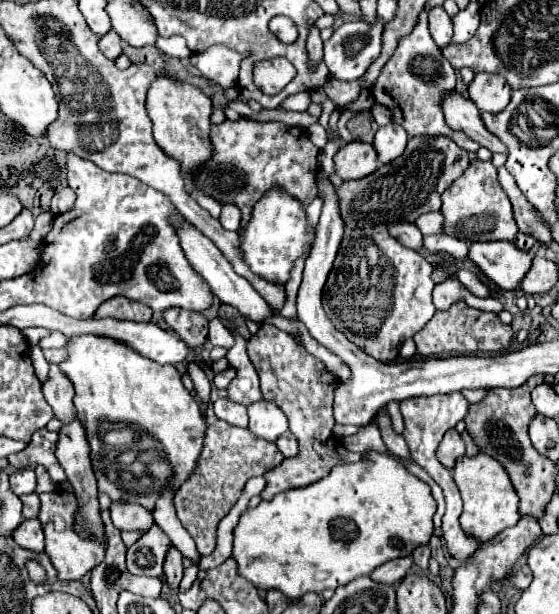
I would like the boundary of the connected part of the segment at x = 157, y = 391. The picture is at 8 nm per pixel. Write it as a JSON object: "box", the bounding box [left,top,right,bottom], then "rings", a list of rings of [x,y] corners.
{"box":[59,335,207,490],"rings":[[[79,335],[69,339],[69,357],[59,367],[75,385],[77,417],[87,431],[89,441],[103,441],[107,423],[133,423],[163,443],[163,451],[173,467],[171,485],[177,490],[195,471],[203,451],[207,421],[189,391],[181,385],[181,375],[173,365],[149,363],[129,347],[101,339],[97,335]]]}

